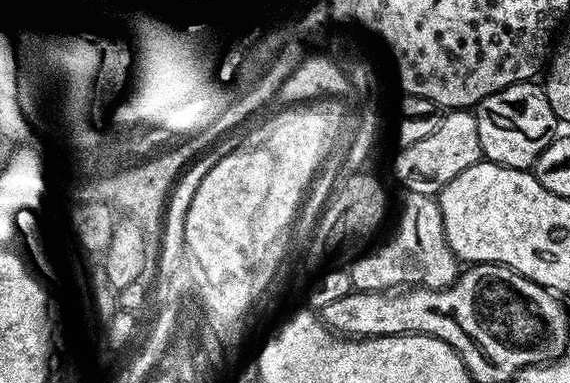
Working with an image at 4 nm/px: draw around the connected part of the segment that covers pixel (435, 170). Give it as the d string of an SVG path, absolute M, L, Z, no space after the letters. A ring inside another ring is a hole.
M472 114L457 116L460 117L453 122L452 129L450 124L442 138L435 142L425 142L419 146L404 146L399 149L401 152L396 156L396 176L405 184L403 187L407 191L426 194L433 198L439 197L438 194L443 188L451 189L461 177L471 173L481 163L486 152L481 125L476 125Z

